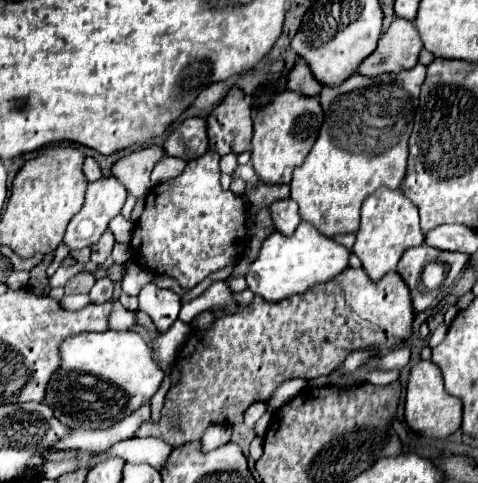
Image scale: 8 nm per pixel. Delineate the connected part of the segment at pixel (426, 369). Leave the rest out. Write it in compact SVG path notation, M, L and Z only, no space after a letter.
M420 361L412 367L406 387L406 423L426 437L450 437L462 425L462 403L444 389L442 371L432 361Z

